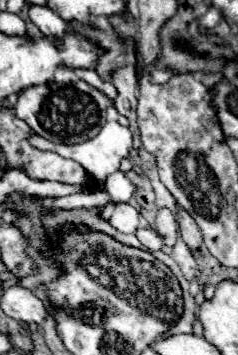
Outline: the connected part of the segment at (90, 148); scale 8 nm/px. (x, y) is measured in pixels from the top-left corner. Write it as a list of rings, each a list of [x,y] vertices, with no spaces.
[[[107,122],[107,124],[103,126],[103,130],[101,130],[95,138],[91,138],[91,140],[83,142],[83,144],[71,144],[71,146],[67,146],[67,144],[57,144],[57,146],[55,146],[53,142],[49,142],[49,140],[45,140],[45,138],[39,138],[37,134],[31,134],[31,136],[29,136],[29,142],[31,142],[31,146],[37,148],[37,150],[53,150],[53,152],[61,154],[63,158],[71,158],[71,160],[79,162],[79,164],[87,170],[87,174],[89,174],[91,178],[95,178],[95,180],[105,180],[109,174],[117,172],[121,160],[127,158],[129,150],[131,150],[133,146],[132,133],[129,132],[129,128],[121,126],[119,122]]]

